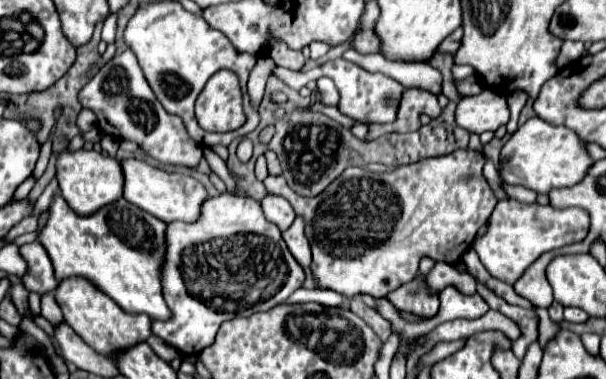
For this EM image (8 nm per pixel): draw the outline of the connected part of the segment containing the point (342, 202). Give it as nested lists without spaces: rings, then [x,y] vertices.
[[[459,149],[451,155],[421,159],[413,165],[397,167],[379,175],[371,173],[369,169],[347,167],[347,171],[339,175],[339,179],[335,179],[323,193],[315,197],[295,195],[283,177],[269,175],[263,183],[267,191],[287,197],[295,213],[303,217],[305,235],[311,243],[315,259],[315,265],[311,263],[311,273],[317,289],[331,289],[349,299],[363,293],[371,297],[387,297],[391,291],[395,291],[395,287],[401,287],[403,283],[409,283],[417,277],[421,257],[429,257],[433,261],[443,261],[449,265],[461,263],[463,251],[471,247],[479,227],[491,217],[491,211],[497,205],[497,197],[483,177],[483,163],[485,157],[481,153]]]

